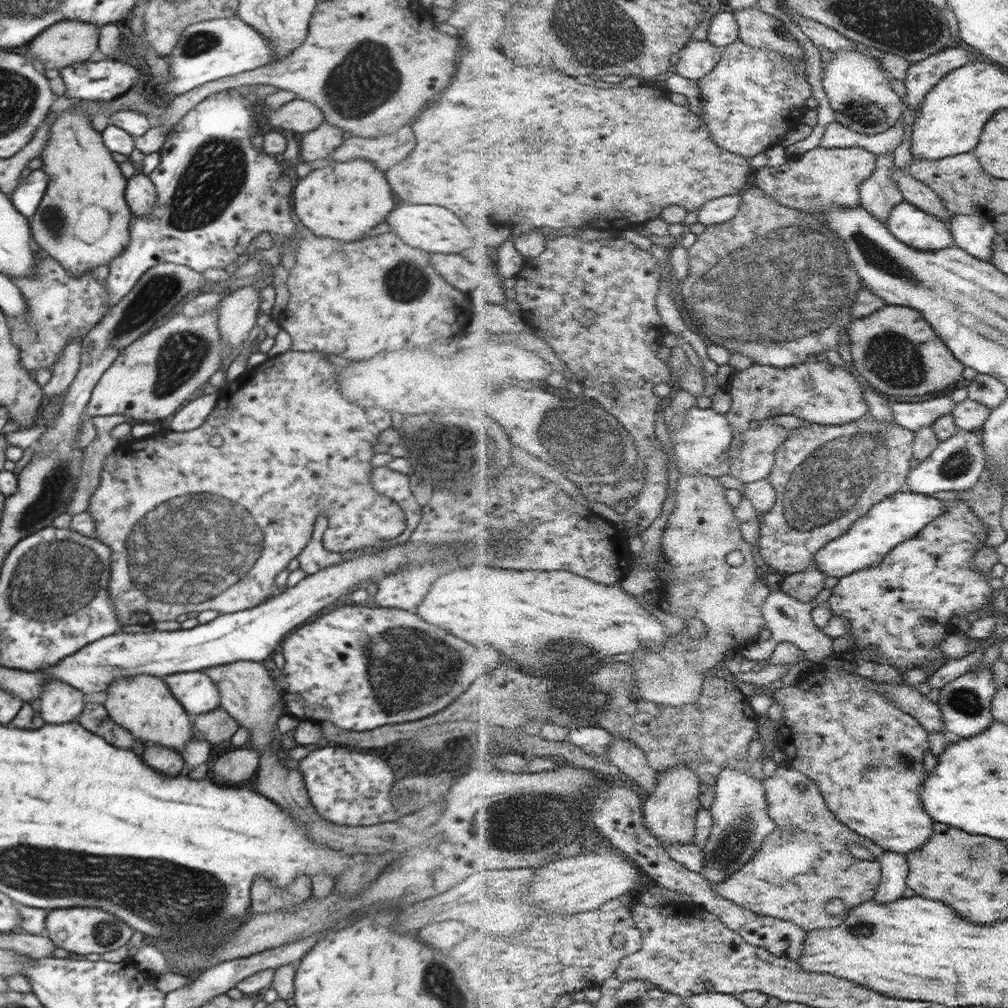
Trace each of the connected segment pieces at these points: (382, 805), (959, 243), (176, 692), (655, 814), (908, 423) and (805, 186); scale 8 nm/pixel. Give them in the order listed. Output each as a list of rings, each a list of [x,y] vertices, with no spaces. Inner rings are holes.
[[[331,745],[317,749],[301,758],[297,766],[304,777],[309,801],[316,812],[326,820],[340,826],[372,826],[383,822],[398,822],[410,808],[394,811],[390,802],[390,792],[396,784],[392,768],[372,752],[346,750],[342,746]]]
[[[954,214],[949,225],[955,246],[990,262],[992,243],[998,237],[992,220],[984,215]]]
[[[202,671],[176,673],[162,679],[189,716],[208,714],[220,708],[217,686]]]
[[[678,765],[660,774],[656,792],[645,803],[647,826],[663,844],[694,844],[699,828],[699,812],[703,806],[702,778],[694,767]]]
[[[942,396],[922,402],[895,402],[893,411],[898,424],[918,432],[923,426],[932,426],[933,422],[951,413],[955,402],[951,396]]]
[[[818,146],[784,165],[757,170],[757,184],[786,206],[822,214],[832,205],[862,206],[864,181],[876,172],[878,164],[879,155],[864,147]]]

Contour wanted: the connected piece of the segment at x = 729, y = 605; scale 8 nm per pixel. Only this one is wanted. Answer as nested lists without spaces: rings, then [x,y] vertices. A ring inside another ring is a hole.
[[[693,474],[693,476],[680,476],[678,481],[678,500],[676,508],[672,513],[664,537],[664,548],[667,562],[674,571],[675,581],[669,585],[667,581],[662,582],[662,594],[672,602],[670,612],[681,619],[700,618],[707,624],[707,635],[704,638],[690,636],[687,629],[683,629],[677,635],[670,635],[665,647],[660,651],[643,651],[636,654],[628,663],[636,673],[636,682],[633,693],[640,700],[658,702],[664,705],[684,707],[698,702],[704,693],[706,677],[709,672],[726,660],[726,652],[730,650],[743,654],[751,640],[760,637],[762,630],[768,627],[767,618],[763,611],[768,597],[773,591],[762,578],[758,578],[758,566],[760,559],[756,549],[748,540],[744,540],[741,522],[736,516],[735,506],[728,500],[727,490],[722,484],[722,477],[704,476],[704,474]],[[732,552],[742,552],[745,561],[740,566],[730,564]]]

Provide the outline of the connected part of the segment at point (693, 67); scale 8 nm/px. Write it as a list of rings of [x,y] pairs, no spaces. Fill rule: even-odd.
[[[709,39],[692,40],[681,52],[681,58],[675,70],[683,77],[697,80],[698,84],[700,85],[702,78],[707,77],[715,72],[715,68],[718,67],[720,61],[723,60],[723,51],[724,48],[716,46],[716,43],[710,41]]]

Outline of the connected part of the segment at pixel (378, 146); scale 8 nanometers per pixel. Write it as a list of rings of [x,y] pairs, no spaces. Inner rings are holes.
[[[412,124],[401,126],[396,134],[378,135],[374,138],[351,136],[344,139],[328,156],[338,162],[346,162],[357,158],[372,160],[380,170],[390,168],[400,162],[414,148]]]

